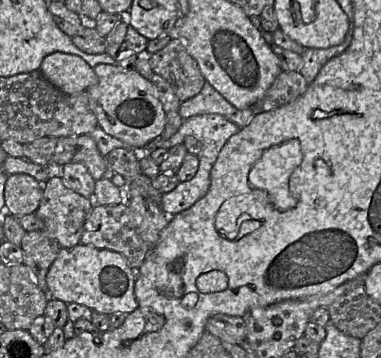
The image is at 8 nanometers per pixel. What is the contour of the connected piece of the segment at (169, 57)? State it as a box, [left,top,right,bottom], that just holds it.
[149,34,206,102]

